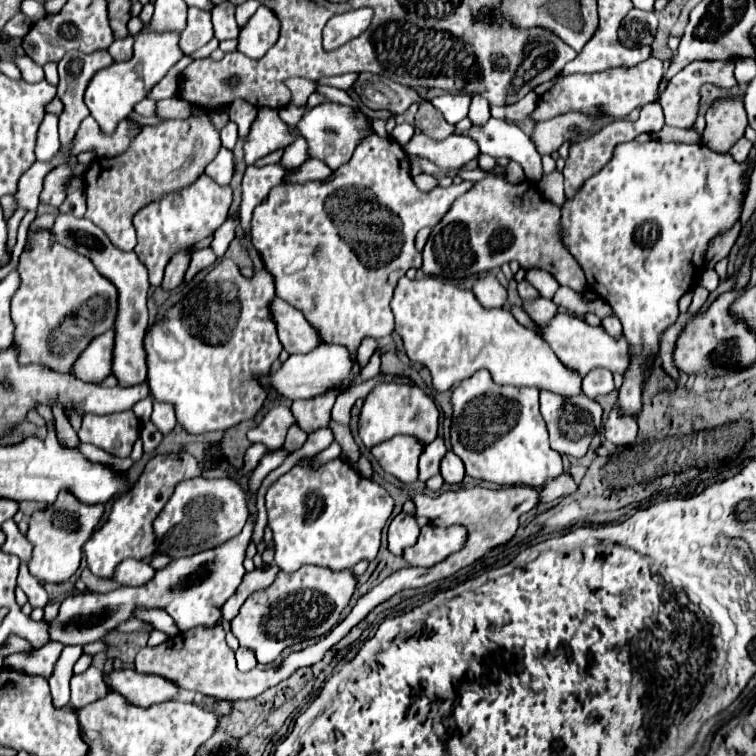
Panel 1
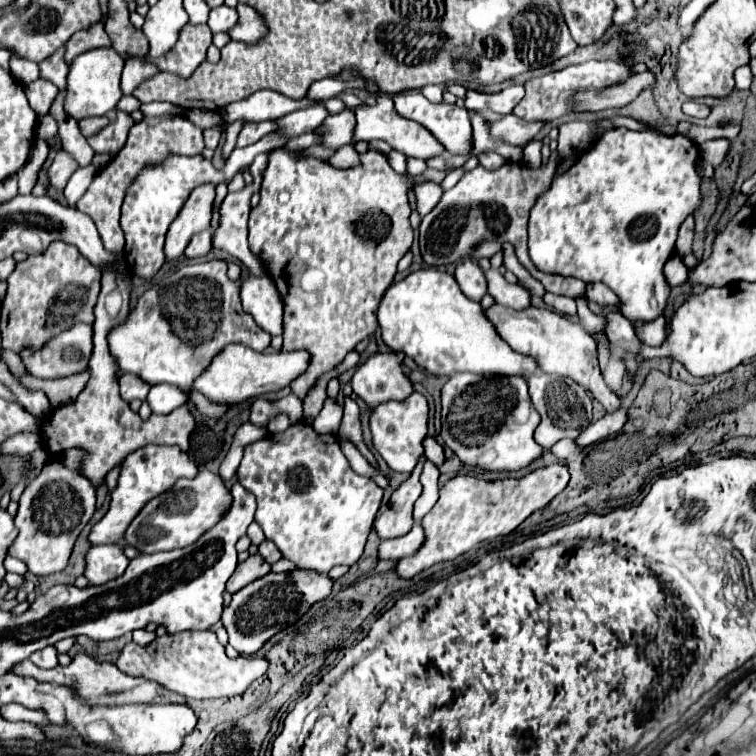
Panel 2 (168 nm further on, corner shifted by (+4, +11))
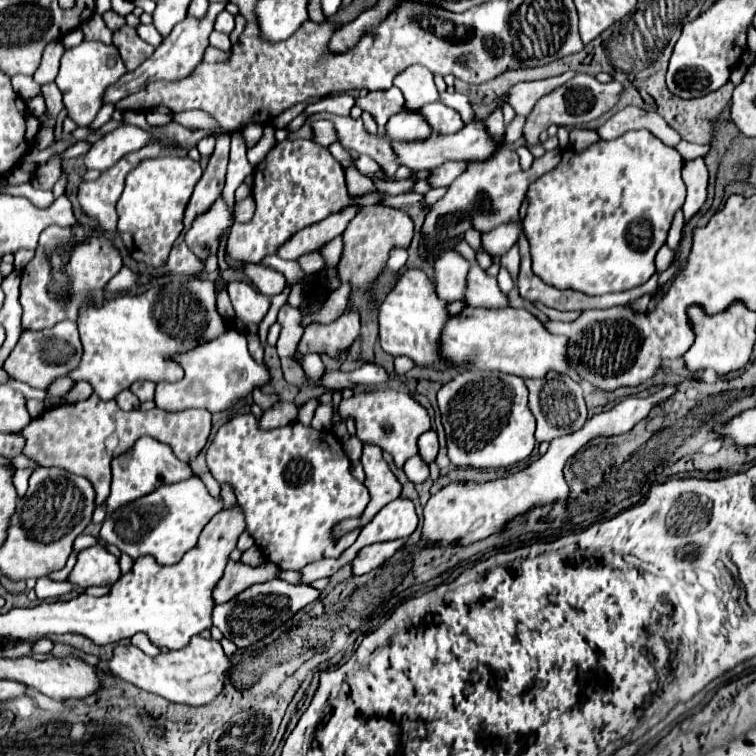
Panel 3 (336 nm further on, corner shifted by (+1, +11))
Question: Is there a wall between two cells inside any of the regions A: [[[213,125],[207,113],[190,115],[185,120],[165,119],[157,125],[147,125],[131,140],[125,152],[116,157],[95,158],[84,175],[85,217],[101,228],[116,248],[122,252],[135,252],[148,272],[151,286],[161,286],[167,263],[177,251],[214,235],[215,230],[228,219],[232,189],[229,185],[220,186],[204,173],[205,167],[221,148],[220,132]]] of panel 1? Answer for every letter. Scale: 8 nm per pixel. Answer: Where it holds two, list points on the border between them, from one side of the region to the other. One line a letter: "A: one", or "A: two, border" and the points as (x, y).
A: two, border (203, 173), (187, 185), (149, 201), (134, 214), (131, 219), (135, 232), (134, 250)

